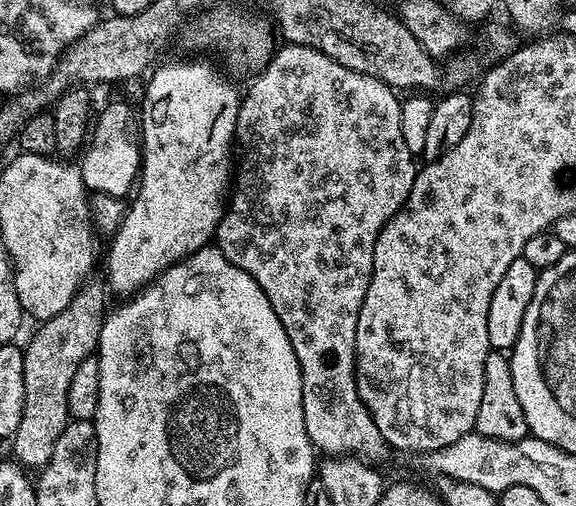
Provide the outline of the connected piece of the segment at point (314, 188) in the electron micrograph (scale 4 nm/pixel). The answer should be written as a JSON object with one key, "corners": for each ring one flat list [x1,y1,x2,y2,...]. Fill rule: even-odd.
{"corners":[[293,43,281,46,273,54,272,60,264,66,243,92,240,100,240,112,236,122,235,142,238,144,238,170,234,175,234,190,230,195,224,215,216,230,215,246,238,269,250,273,254,281,258,281,258,289,266,293,266,301,278,313,278,321,282,321,282,329,286,329,286,337,290,337,290,345,294,345,294,357,298,357,298,369,302,373,302,413,306,417,306,433,310,437,313,448,328,457,355,457,373,465,390,454,388,443,378,433,378,425,374,425,374,417,366,409,356,384,356,334,358,333,358,313,362,313,362,301,366,297,366,289,370,285,372,266,374,265,374,245,382,233,382,229,400,212,408,200,410,189,416,180,417,160,406,149,406,141,402,137,401,96,393,88,385,85,380,79,358,73,354,69,346,69,346,65,338,65,326,53,318,49,310,49]]}

